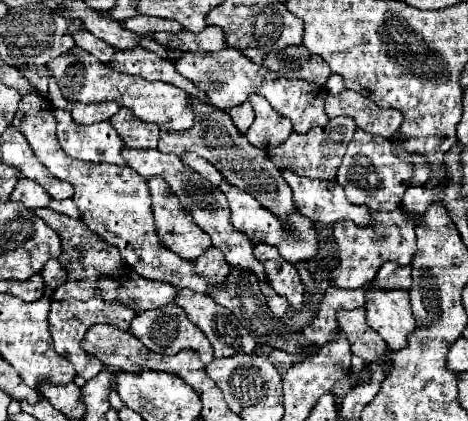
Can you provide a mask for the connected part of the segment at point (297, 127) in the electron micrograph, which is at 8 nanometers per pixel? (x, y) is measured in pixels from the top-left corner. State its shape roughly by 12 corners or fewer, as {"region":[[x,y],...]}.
{"region":[[237,49],[183,53],[175,69],[217,109],[249,93],[307,133],[327,89],[285,79]]}

